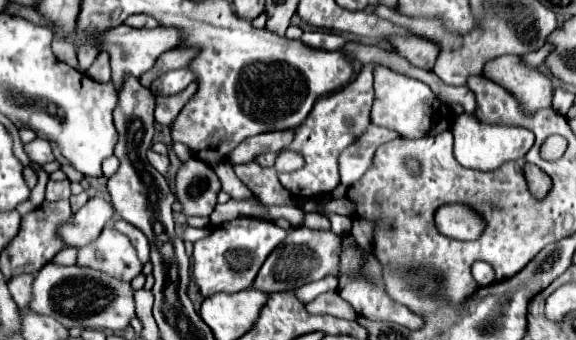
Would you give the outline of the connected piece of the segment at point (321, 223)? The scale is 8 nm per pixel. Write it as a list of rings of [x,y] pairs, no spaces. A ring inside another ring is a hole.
[[[306,213],[304,225],[310,229],[330,229],[330,221],[320,213]]]

